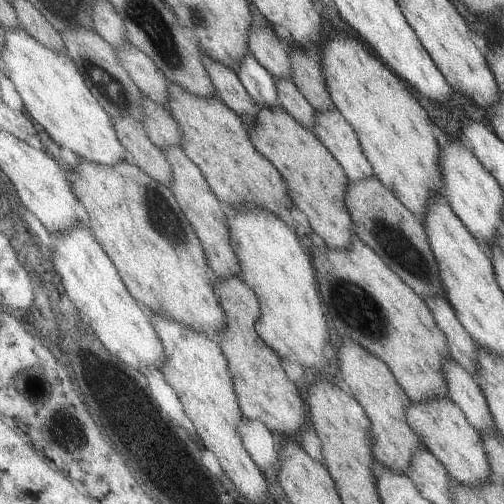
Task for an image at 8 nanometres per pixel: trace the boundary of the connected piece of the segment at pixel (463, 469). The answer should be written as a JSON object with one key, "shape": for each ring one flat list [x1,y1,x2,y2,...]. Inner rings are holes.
{"shape":[[448,397,411,401,406,407,405,417,418,437,420,446,436,456,454,481,477,485,494,479,479,432,466,420,462,409]]}

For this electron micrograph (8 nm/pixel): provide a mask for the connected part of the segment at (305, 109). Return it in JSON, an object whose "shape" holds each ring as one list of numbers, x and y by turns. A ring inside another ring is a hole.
{"shape":[[274,78,279,106,291,114,302,126,313,130,315,108,302,96,292,79]]}

